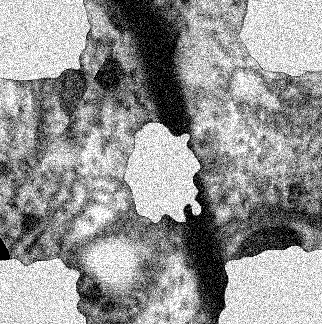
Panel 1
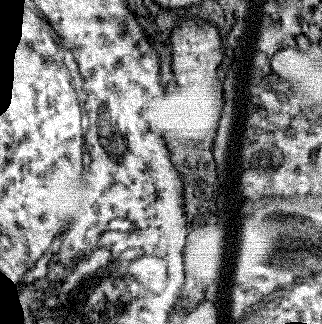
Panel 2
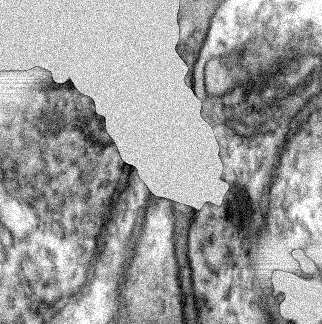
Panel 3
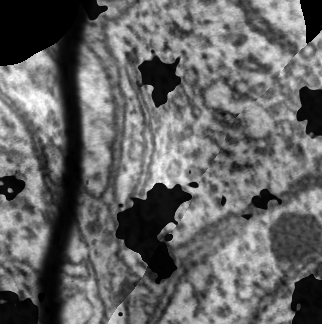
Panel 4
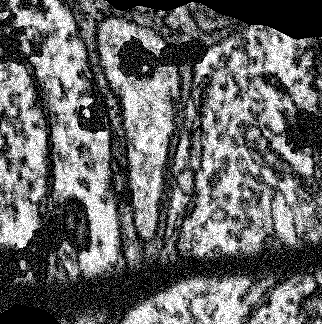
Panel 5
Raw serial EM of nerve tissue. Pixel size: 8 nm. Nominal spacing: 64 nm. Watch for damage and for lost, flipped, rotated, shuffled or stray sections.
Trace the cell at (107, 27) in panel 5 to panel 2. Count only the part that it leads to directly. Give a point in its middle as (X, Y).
(197, 55)

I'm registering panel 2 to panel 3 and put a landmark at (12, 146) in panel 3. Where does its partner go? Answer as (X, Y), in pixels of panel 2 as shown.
(307, 132)

